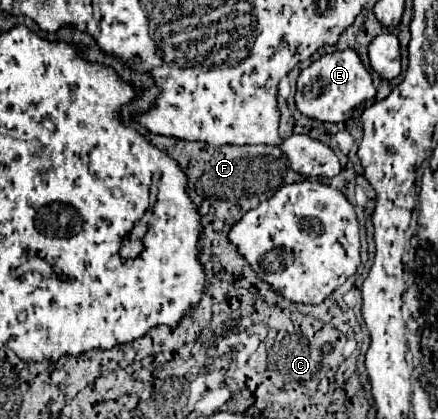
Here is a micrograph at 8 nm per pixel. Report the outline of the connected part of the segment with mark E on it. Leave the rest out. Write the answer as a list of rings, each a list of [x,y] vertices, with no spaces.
[[[345,48],[321,56],[299,74],[295,104],[309,118],[321,122],[343,122],[349,118],[347,112],[373,98],[375,98],[375,86],[371,80],[371,72],[363,66],[359,54],[353,48]]]

